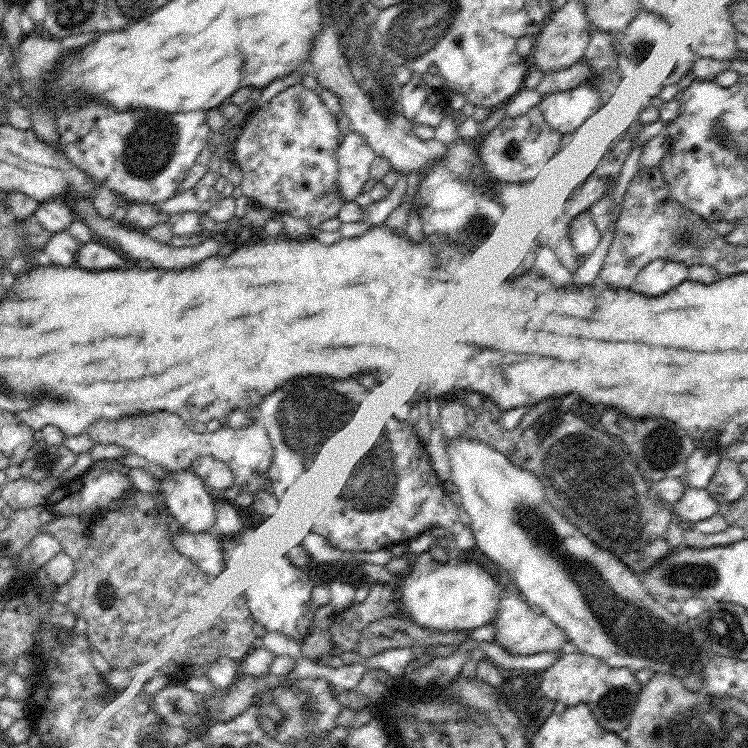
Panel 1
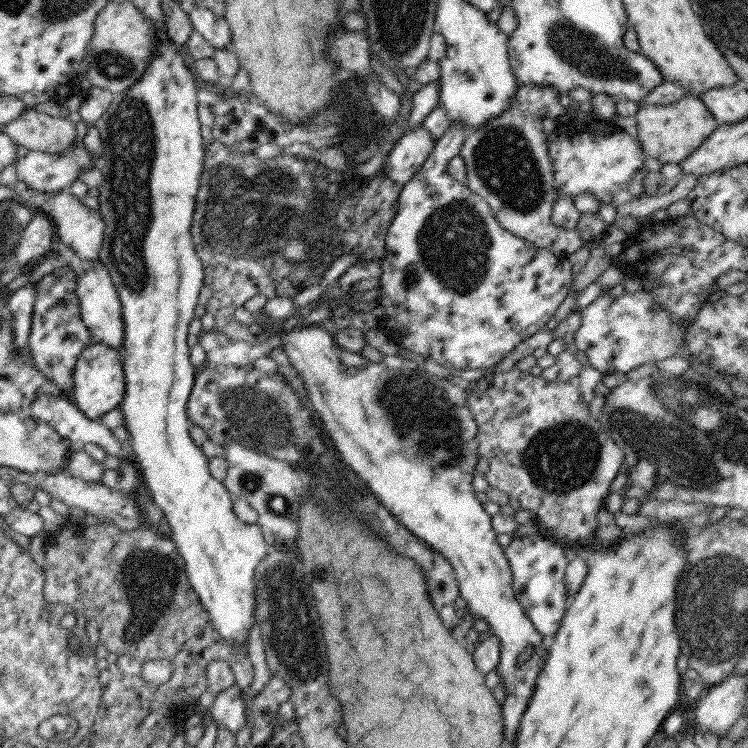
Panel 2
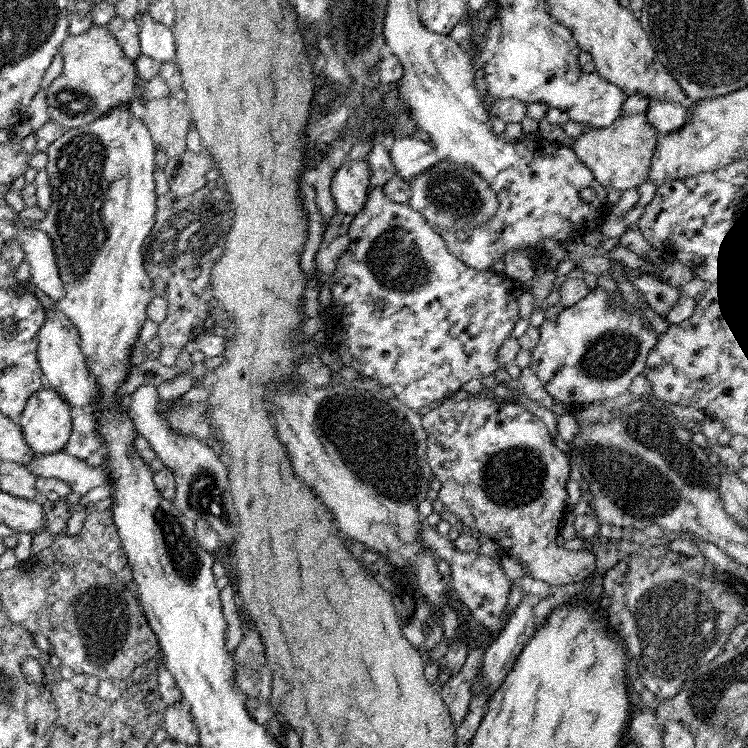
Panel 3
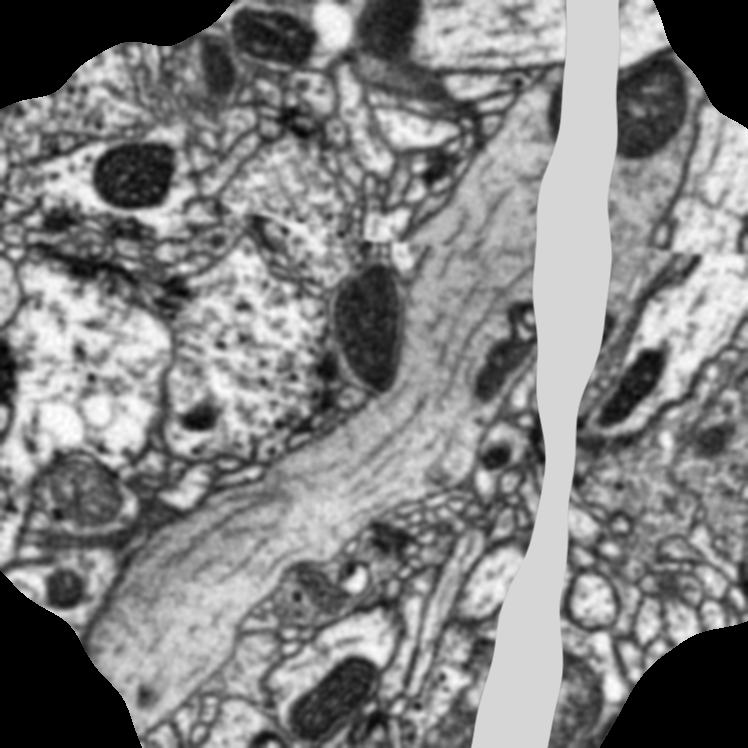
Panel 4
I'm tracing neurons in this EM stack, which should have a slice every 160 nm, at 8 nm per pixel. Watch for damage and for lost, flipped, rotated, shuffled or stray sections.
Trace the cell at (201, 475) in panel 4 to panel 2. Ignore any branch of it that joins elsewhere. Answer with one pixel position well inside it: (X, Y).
(408, 155)

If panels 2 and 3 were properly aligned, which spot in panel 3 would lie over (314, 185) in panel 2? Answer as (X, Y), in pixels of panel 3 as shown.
(269, 210)

